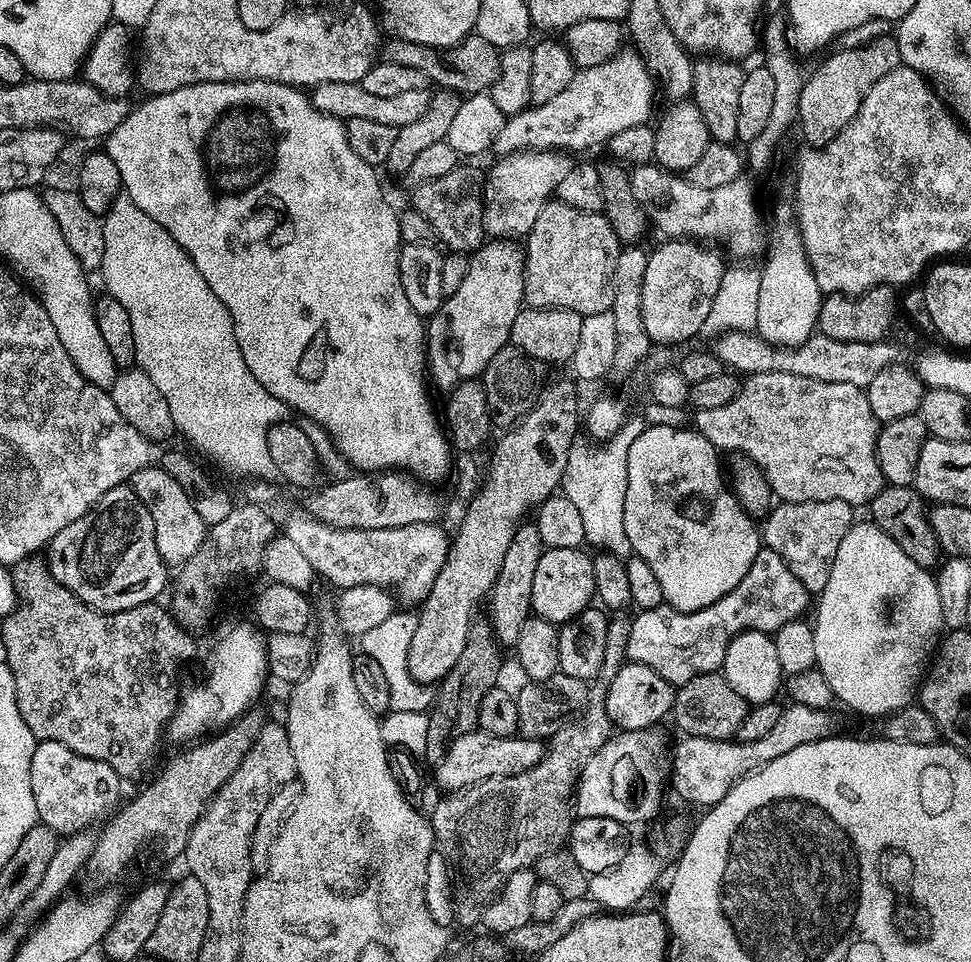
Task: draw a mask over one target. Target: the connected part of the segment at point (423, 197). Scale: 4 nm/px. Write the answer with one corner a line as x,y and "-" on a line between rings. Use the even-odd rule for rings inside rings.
457,163
454,170
442,174
442,178
430,178
430,182
422,182
411,189
411,207
416,209
426,222
436,231
436,240
445,249
453,252
476,251
481,244
485,243
486,233
484,230
484,184
485,173
471,168
471,163

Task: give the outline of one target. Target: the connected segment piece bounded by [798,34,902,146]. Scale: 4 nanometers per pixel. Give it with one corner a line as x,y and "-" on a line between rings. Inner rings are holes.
895,35
880,36
861,48
844,48
824,60
805,79
802,94
798,102
798,128
804,131
807,143
812,146
828,144
858,114
858,106
862,106
862,98
878,82
878,78
886,78
890,70
901,67
900,51
896,45

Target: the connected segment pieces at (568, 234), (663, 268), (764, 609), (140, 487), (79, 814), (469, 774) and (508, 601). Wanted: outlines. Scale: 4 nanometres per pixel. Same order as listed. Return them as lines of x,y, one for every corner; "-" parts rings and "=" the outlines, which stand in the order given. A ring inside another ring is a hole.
548,202
526,237
524,304
529,308
574,310
583,317
609,311
614,302
614,262
621,247
603,211
587,212
=
665,239
665,244
655,253
649,255
646,262
646,278
642,278
642,322
646,328
646,334
653,345
656,344
680,344
691,336
701,335
702,324
709,313
710,305
714,301
719,284
726,271
723,264
712,252
699,248
699,243
691,239
=
762,546
758,550
754,562
750,562
750,570
746,570
746,578
742,578
742,582
738,582
738,586
734,586
734,590
730,590
730,594
718,598
718,602
697,612
677,612
671,606
645,608
637,611
635,613
637,616
631,617
627,659
633,664
650,666
650,670
662,674
662,678
666,678
666,682
679,686
690,682
690,678
695,676
701,676
707,672
720,672
724,667
724,655
728,649
728,641
740,632
774,634
782,626
801,619
805,615
803,612
808,608
808,600
810,600
810,594
806,590
806,586
802,586
802,582
798,582
798,578
794,578
794,570
790,570
790,566
786,566
786,562
782,562
782,558
778,554
774,554
774,550
=
149,466
138,470
132,476
130,486
142,498
146,510
150,510
150,518
154,518
154,540
158,546
158,554
169,566
182,566
194,554
198,554
198,546
202,546
208,534
209,525
198,518
198,510
194,510
194,502
159,466
=
39,741
34,750
34,758
30,762
30,790
34,790
34,806
39,823
53,828
61,837
73,836
75,832
87,829
120,794
122,777
106,762
98,762
98,758
86,758
70,746
62,746
62,742
=
477,730
462,734
446,750
446,754
435,765
436,784
445,793
459,792
473,784
489,780
495,776
512,776
515,772
530,770
544,756
545,745
539,740
525,740
515,734
510,737
494,737
490,733
=
525,522
516,529
510,542
510,550
506,550
506,558
502,558
502,566
498,570
498,578
490,593
492,617
490,623
501,645
514,646
518,642
518,634
522,631
522,622
526,622
532,612
532,587
534,586
534,570
538,566
538,558
544,548
544,537
535,523

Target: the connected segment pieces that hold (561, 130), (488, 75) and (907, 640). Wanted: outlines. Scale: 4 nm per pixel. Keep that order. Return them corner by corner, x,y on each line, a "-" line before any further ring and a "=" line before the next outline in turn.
620,50
606,62
598,66
579,69
569,85
555,98
540,105
531,105
514,116
505,119
502,130
498,130
495,151
500,154
515,152
518,149
561,149
580,150
605,145
619,131
628,130
632,126
648,124
648,115
652,112
652,99
658,92
658,84
649,71
644,57
636,50
=
469,34
460,41
455,49
456,60
443,60
437,49
401,40
399,38
389,39
389,44
382,48
382,59
386,62
398,62
398,66
410,66
413,70
422,70
426,78
437,89
448,89
459,94
471,94
473,92
488,92
492,83
500,73
501,53
491,45
490,42
477,34
=
856,522
842,538
842,546
838,546
838,554
834,554
830,582
826,582
824,589
818,593
818,600
820,600
820,605
816,608
816,620
814,619
812,629
816,667
820,669
826,682
830,682
833,697
839,703
841,700
846,707
853,708
856,712
880,716
879,718
887,717
889,714
897,712
899,708
907,708
909,704
913,703
922,683
922,677
925,675
926,665
938,647
938,641
941,639
944,628
936,576
929,569
918,566
918,562
914,562
914,558
910,558
910,554
906,554
906,550
902,550
902,546
898,546
898,542
894,542
894,538
882,531
878,525
871,522
865,522
865,524

